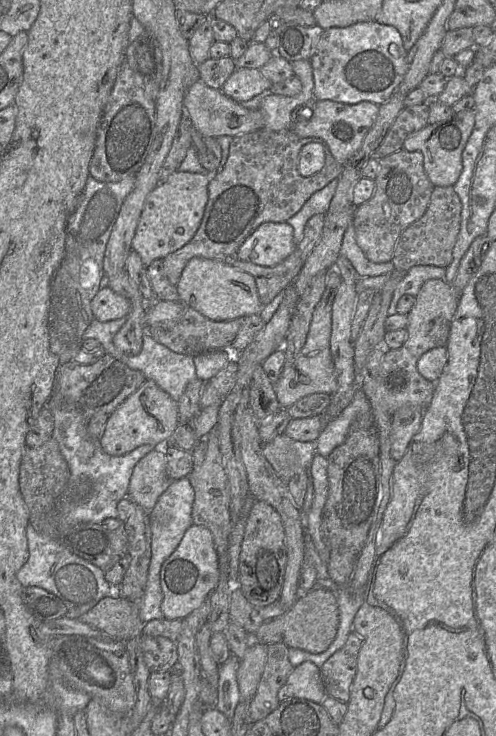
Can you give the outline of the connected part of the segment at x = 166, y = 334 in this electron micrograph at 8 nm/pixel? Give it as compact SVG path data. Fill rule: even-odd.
M186 310L175 327L170 330L149 330L158 343L173 352L194 357L198 354L230 349L244 318L214 321L197 310Z

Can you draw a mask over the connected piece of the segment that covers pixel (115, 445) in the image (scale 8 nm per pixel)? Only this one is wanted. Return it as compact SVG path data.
M147 379L108 416L104 434L100 439L101 447L111 456L125 455L146 444L162 447L176 430L178 419L178 402L153 380Z

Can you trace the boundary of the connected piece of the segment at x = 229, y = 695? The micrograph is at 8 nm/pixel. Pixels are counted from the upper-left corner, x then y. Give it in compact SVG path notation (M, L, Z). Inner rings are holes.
M230 655L228 660L219 667L218 703L216 708L229 720L240 702L240 693L237 682L237 671L241 660Z

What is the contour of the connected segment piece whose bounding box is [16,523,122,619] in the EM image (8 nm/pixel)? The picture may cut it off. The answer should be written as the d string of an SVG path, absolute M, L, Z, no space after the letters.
M28 523L26 529L28 559L17 572L18 581L25 586L41 587L61 599L67 607L68 618L79 617L91 610L107 596L122 597L105 580L105 572L94 564L72 553L56 538L35 531Z

